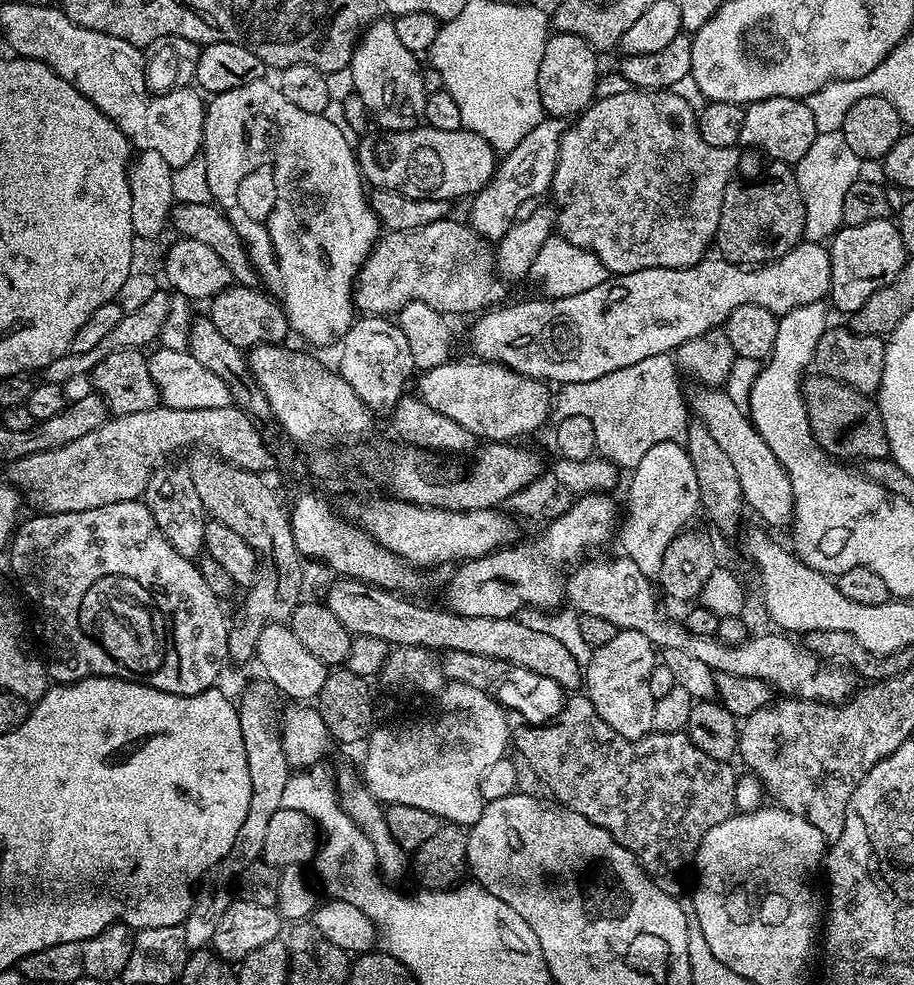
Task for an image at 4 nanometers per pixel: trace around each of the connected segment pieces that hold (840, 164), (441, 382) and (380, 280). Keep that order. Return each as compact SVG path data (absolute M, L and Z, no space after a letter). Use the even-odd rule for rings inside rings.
M843 131L817 133L810 150L794 166L794 183L803 198L806 210L804 237L811 243L821 243L839 231L843 218L846 192L861 175L860 158L844 149L846 138Z
M475 358L466 362L450 360L447 364L421 371L420 389L418 395L436 413L444 414L451 421L458 422L475 439L491 443L505 443L519 439L524 434L536 431L549 419L552 408L551 387L542 380L531 379L529 376L518 375L511 368L506 368L498 363L490 363Z
M445 218L430 222L419 231L393 232L385 235L385 240L381 239L369 251L368 259L361 266L354 281L355 307L361 308L364 311L361 313L369 317L380 318L383 317L380 316L383 312L395 313L410 300L426 302L434 311L441 314L449 314L448 312L476 314L488 307L499 305L505 299L503 298L505 285L498 279L494 267L493 245L483 235L477 234L472 228L471 230L464 224L455 224L452 218Z

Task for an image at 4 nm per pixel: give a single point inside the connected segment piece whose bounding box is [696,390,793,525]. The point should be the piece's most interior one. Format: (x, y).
(767, 489)

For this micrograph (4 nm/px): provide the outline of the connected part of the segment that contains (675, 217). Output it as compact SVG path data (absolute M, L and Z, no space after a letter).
M627 90L628 92L616 92L613 96L604 96L601 100L593 99L579 115L575 117L572 129L570 127L563 133L560 139L560 150L557 154L556 173L553 174L550 195L556 199L560 207L558 211L558 232L563 239L568 240L574 246L582 250L592 252L602 262L602 266L608 268L609 273L637 272L638 270L650 270L651 268L689 268L699 264L705 259L707 248L713 247L720 211L722 210L722 198L728 185L733 183L736 167L740 164L740 156L735 147L719 148L710 146L704 142L699 133L697 124L697 109L691 108L675 90Z

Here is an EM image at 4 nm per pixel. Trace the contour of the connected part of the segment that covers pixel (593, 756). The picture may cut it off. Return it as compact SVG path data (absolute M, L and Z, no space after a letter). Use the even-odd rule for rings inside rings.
M576 694L572 701L570 699L563 705L563 711L551 722L547 724L530 724L523 719L518 713L509 711L508 730L510 733L510 744L513 749L520 751L519 759L532 767L532 772L552 791L551 799L557 805L563 806L569 812L577 812L582 814L582 818L586 818L590 822L594 822L598 826L602 826L621 846L626 850L630 850L630 854L640 863L640 867L652 877L653 880L659 882L660 889L663 892L675 893L677 891L676 884L672 880L668 880L684 863L689 863L690 857L700 847L700 840L707 832L718 822L722 822L728 816L733 815L736 808L736 782L737 773L732 773L732 764L710 758L710 754L702 754L702 750L698 750L698 746L694 746L694 742L688 736L687 731L683 732L652 732L641 738L641 740L624 740L622 734L618 734L610 726L606 726L606 722L602 722L602 718L598 714L598 710L594 710L594 706L588 701L587 695Z

